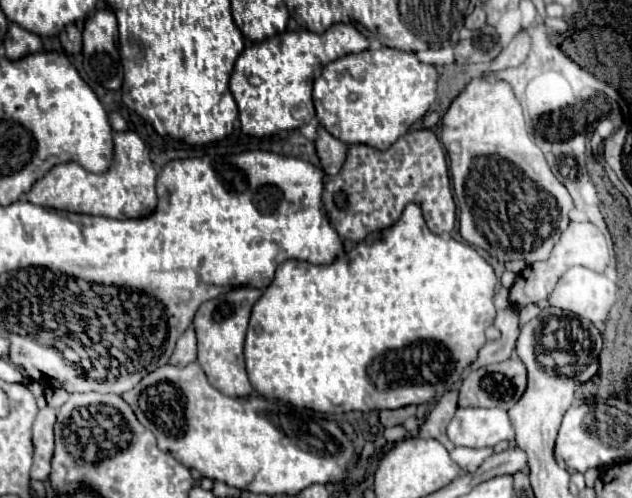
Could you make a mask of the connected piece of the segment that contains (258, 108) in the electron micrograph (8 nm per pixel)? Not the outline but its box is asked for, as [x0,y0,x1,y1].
[229,23,369,137]

